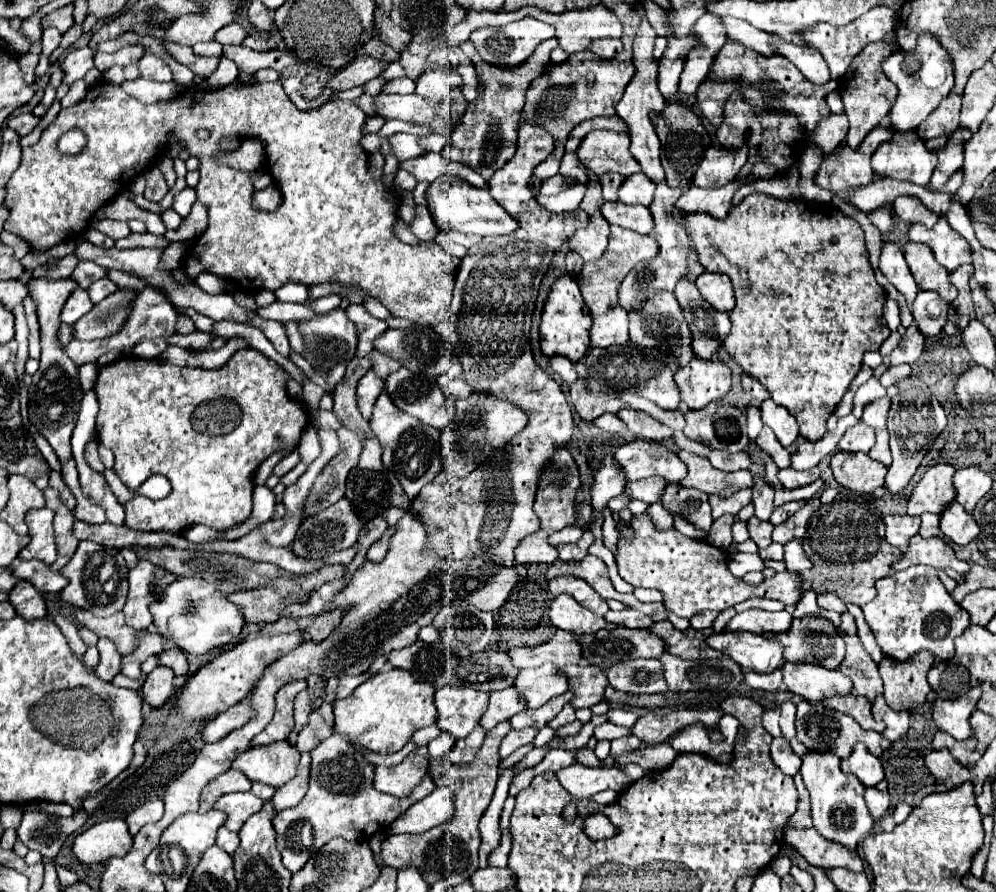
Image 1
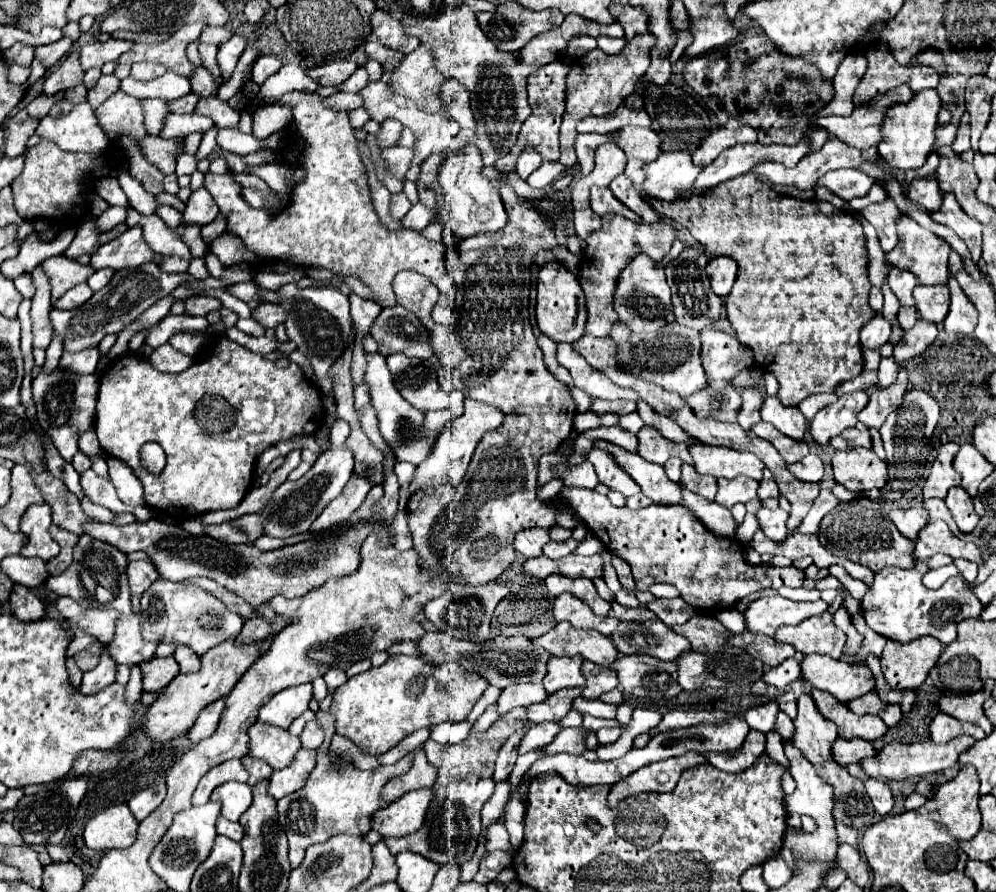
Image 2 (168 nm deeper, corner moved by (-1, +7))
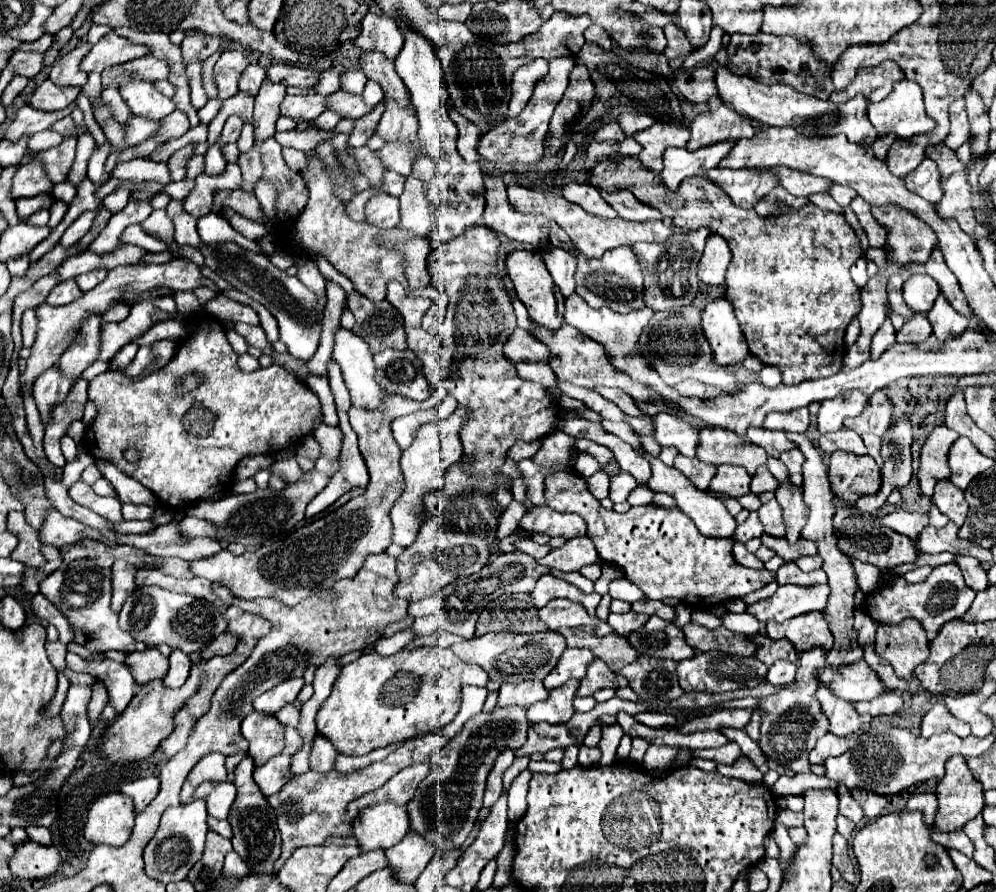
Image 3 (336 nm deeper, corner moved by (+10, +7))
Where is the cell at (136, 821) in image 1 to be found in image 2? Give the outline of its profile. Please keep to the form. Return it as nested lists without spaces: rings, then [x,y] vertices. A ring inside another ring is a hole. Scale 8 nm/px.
[[[161,783],[161,785],[153,785],[153,787],[147,787],[147,789],[143,789],[143,791],[139,791],[137,795],[133,795],[131,799],[129,799],[129,809],[133,811],[133,815],[135,815],[135,819],[137,821],[143,821],[151,811],[155,811],[159,805],[161,805],[161,801],[165,799],[165,785]]]

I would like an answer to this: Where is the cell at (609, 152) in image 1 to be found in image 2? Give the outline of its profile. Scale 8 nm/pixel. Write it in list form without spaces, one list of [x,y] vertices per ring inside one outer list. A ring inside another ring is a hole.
[[[627,125],[625,129],[617,131],[617,145],[627,155],[625,175],[635,187],[641,187],[645,181],[643,167],[661,155],[661,139],[657,131],[651,127]]]

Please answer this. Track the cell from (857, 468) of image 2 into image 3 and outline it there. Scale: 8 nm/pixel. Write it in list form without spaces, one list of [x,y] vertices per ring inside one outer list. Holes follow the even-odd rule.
[[[836,451],[828,463],[832,493],[848,503],[856,503],[862,495],[880,489],[880,469],[870,455],[854,455]]]

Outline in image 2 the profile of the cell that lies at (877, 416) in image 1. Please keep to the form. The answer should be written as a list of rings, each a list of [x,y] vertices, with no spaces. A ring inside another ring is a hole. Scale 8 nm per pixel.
[[[901,368],[899,370],[896,383],[871,393],[871,401],[867,403],[867,409],[863,409],[859,413],[859,421],[861,423],[865,423],[867,427],[879,429],[885,423],[885,419],[889,417],[889,413],[893,413],[903,403],[908,383],[906,374],[902,372],[906,373],[906,369]]]

